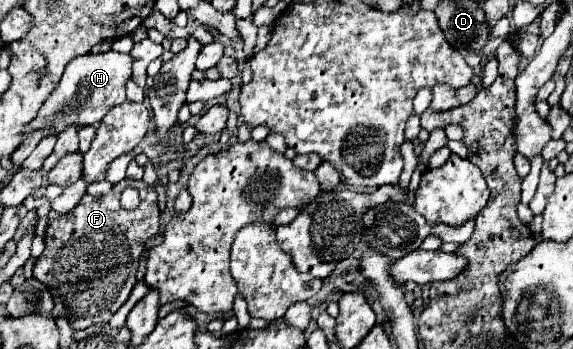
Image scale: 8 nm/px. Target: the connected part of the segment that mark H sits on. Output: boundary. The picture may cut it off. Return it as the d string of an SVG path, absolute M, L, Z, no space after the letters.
M106 52L106 54L84 54L68 62L60 84L44 102L36 118L24 128L24 134L36 130L54 130L60 134L68 126L92 126L98 124L110 108L122 104L126 100L126 80L132 74L132 56L120 52Z

